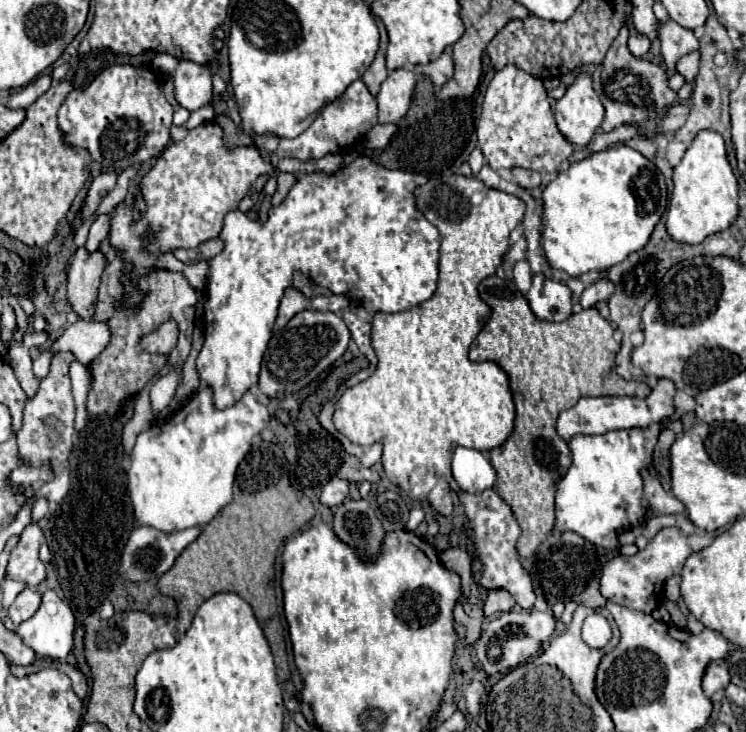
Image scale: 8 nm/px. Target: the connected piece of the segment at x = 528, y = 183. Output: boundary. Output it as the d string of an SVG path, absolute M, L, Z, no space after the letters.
M512 169L518 185L522 185L524 189L534 189L540 185L542 177L538 171L530 171L530 169Z

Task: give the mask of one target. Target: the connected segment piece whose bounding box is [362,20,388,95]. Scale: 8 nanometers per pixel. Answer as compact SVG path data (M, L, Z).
M376 20L378 24L378 30L380 34L380 44L378 49L378 55L376 55L376 59L374 59L374 63L370 65L370 69L364 73L364 77L362 77L362 81L366 83L366 87L370 89L370 93L372 95L376 95L378 93L378 89L380 89L380 83L386 79L386 65L384 65L384 61L386 61L386 51L388 46L388 35L384 24L380 20Z

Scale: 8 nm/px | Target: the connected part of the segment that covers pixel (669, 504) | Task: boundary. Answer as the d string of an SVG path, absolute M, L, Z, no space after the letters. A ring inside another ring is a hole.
M652 471L644 473L644 495L650 503L650 507L660 515L674 515L684 513L684 503L680 503L672 493L666 493L660 485L660 481L654 477Z

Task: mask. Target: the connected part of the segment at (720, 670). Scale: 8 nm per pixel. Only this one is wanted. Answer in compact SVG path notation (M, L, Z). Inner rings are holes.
M712 661L712 665L708 665L708 673L704 673L704 693L712 697L716 691L726 689L728 683L730 683L728 665L724 661Z

